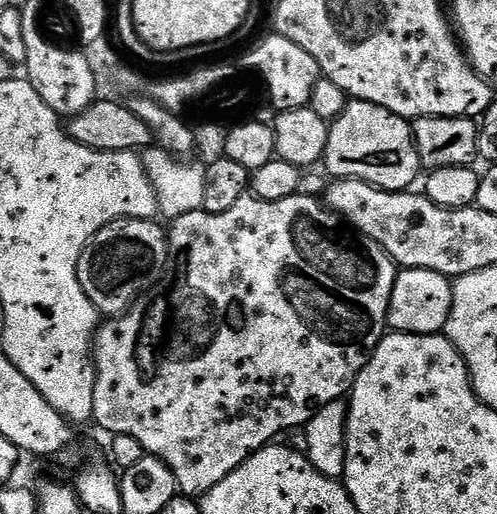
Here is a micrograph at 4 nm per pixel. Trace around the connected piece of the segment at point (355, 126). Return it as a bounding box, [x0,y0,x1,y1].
[324,100,423,193]

